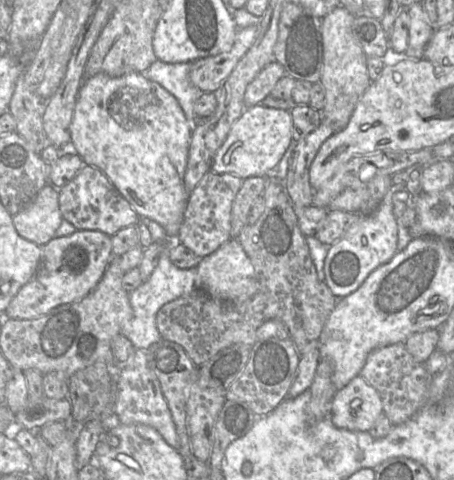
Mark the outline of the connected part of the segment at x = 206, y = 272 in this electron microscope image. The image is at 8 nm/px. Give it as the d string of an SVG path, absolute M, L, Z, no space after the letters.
M229 239L216 251L201 258L194 285L195 289L205 292L210 297L226 302L243 302L259 289L255 269L237 239Z

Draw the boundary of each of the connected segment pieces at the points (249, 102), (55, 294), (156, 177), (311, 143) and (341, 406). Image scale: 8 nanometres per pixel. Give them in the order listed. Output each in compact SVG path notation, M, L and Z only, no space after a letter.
M276 61L265 66L246 88L244 94L246 108L260 104L270 95L276 83L286 75L284 67Z
M76 230L68 236L54 237L42 247L34 276L12 298L5 316L12 319L34 319L59 305L83 298L97 286L112 257L111 236L101 231Z
M130 72L120 77L97 74L85 79L81 85L76 99L72 122L70 124L70 134L71 142L84 164L93 166L102 171L119 193L130 203L140 219L149 218L156 221L164 228L168 238L176 242L179 229L184 219L184 212L189 196L184 186L184 175L187 167L192 135L192 125L187 121L185 113L177 99L160 84L148 80L140 72Z
M322 119L321 124L313 132L297 141L284 180L284 188L293 209L312 205L315 190L309 180L310 166L321 145L334 133L331 123Z
M356 376L336 392L330 419L339 429L369 432L383 413L379 393L364 378Z

